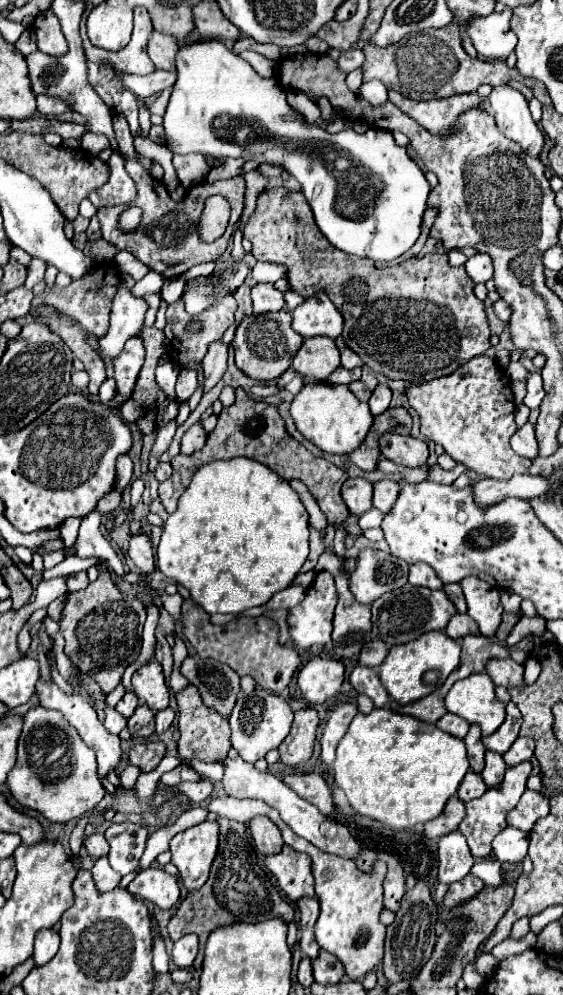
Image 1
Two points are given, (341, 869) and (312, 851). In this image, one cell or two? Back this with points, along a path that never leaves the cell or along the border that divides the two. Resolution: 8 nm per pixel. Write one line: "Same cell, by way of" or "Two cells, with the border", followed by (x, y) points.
Same cell, by way of (327, 861)

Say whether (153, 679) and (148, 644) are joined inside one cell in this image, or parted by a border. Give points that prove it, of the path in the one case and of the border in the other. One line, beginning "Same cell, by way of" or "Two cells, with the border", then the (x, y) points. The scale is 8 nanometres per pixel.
Two cells, with the border (131, 690), (134, 672), (140, 666), (144, 666), (146, 662), (155, 659)

